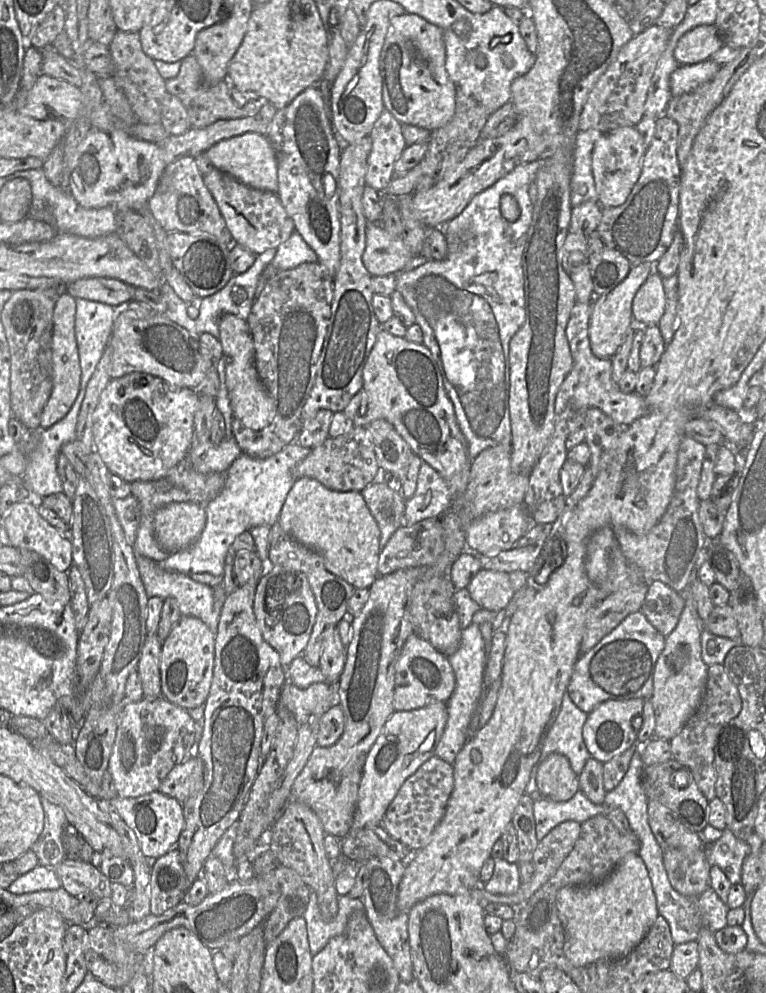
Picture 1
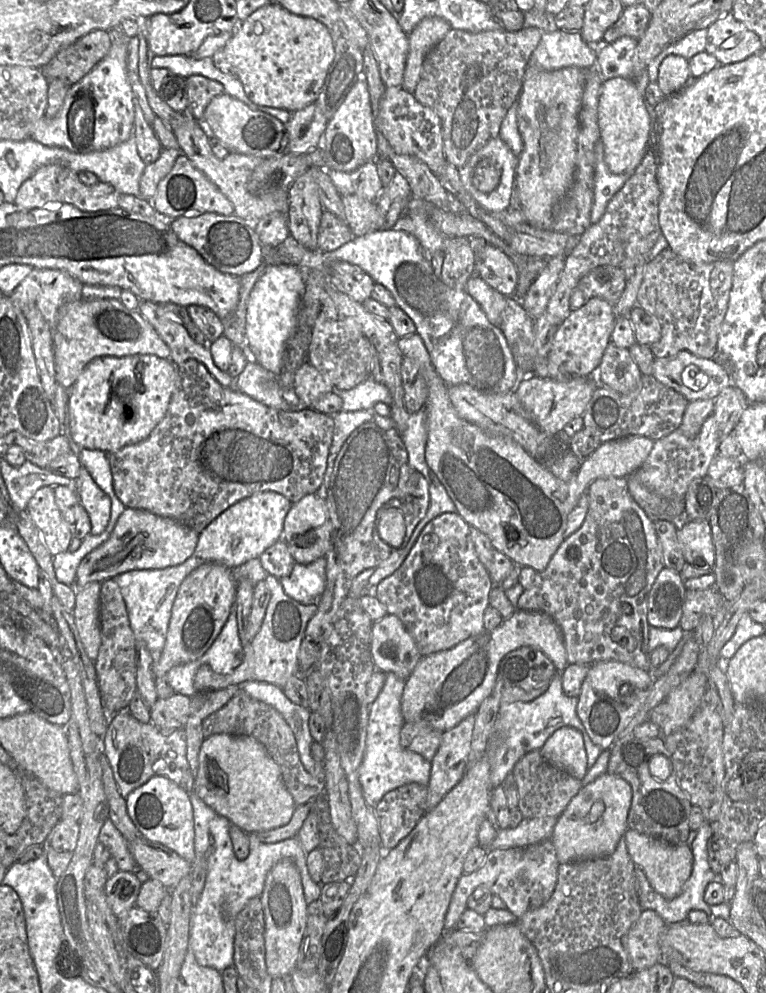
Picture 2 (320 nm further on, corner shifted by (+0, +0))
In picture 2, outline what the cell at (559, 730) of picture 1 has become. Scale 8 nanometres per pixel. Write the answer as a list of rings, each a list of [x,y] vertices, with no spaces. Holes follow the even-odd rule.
[[[557,674],[547,690],[530,702],[512,702],[500,704],[493,731],[485,750],[485,757],[490,764],[492,788],[501,785],[510,774],[517,761],[526,753],[542,748],[546,740],[558,729],[566,726],[581,732],[587,756],[587,770],[598,759],[602,749],[595,745],[587,734],[585,727],[577,716],[578,697],[568,697],[562,689],[561,674]]]

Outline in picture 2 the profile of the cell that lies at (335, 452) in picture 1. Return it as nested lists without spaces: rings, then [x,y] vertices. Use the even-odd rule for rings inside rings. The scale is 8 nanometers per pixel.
[[[194,359],[176,369],[176,387],[164,418],[145,440],[107,453],[115,494],[126,507],[173,519],[200,534],[230,506],[258,492],[277,492],[295,503],[318,490],[327,469],[333,416],[312,408],[284,411],[268,407],[234,387],[222,386]]]

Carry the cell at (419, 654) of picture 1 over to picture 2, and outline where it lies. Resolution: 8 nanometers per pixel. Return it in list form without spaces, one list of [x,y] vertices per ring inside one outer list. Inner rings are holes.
[[[390,614],[372,623],[371,654],[376,670],[385,674],[394,673],[405,680],[409,678],[413,669],[422,658],[413,638],[401,620],[397,616]]]

